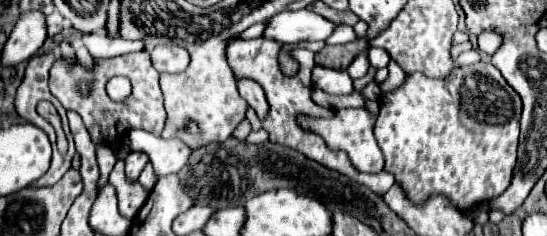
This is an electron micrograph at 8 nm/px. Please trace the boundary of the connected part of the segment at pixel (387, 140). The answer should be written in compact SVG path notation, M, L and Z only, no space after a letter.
M490 62L454 66L446 78L406 74L402 86L380 98L374 134L384 152L384 170L394 174L414 204L442 194L460 210L500 196L516 164L522 100Z

